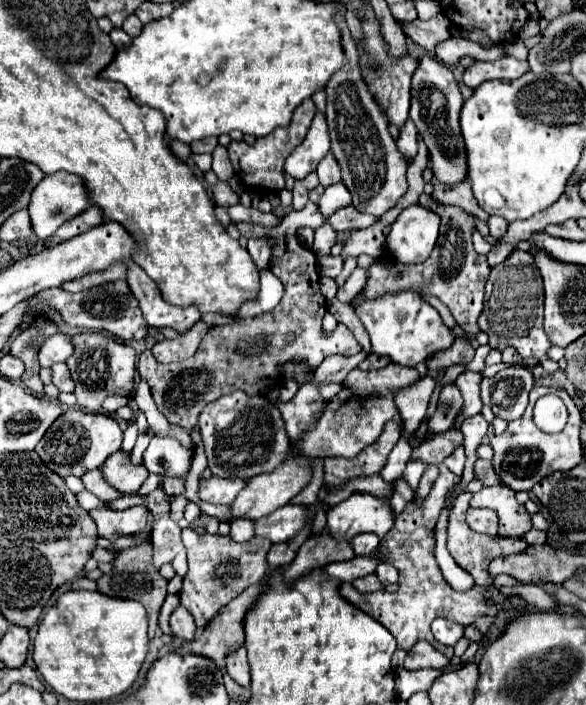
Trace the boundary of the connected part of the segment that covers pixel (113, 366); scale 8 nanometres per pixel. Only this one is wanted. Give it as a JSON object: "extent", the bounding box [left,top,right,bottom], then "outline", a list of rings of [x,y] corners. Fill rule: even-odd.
{"extent":[67,332,137,412],"outline":[[[81,332],[71,338],[75,352],[67,360],[67,368],[75,382],[75,396],[77,404],[83,410],[99,412],[101,404],[109,396],[129,396],[135,388],[135,366],[137,366],[137,352],[135,348],[117,342],[111,336],[103,336],[99,332]]]}

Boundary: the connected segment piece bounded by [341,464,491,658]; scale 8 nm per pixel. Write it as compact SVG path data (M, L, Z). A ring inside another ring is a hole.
M439 464L437 468L439 468L439 478L437 478L429 498L421 506L417 506L415 502L407 502L405 510L397 516L395 526L383 538L383 550L387 552L389 558L395 558L392 564L399 572L399 590L393 592L393 594L389 594L385 590L363 594L363 592L357 592L347 582L347 584L341 586L341 594L351 604L361 608L365 614L369 614L371 618L381 622L395 636L397 648L409 652L415 642L427 640L437 650L441 650L447 658L451 658L453 648L437 644L437 640L431 634L431 622L441 616L441 618L455 620L455 622L459 622L463 626L469 626L469 624L475 622L475 618L491 614L491 610L487 606L487 598L481 592L481 588L471 588L467 592L455 592L447 584L447 580L443 578L443 574L439 570L439 564L435 560L435 534L433 534L433 528L435 528L439 512L443 508L445 494L449 492L449 488L455 482L459 482L459 478L453 476L453 472L449 472L449 468L445 468L445 464Z

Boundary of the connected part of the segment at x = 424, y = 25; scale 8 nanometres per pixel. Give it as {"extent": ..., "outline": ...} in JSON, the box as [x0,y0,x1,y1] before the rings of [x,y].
{"extent":[403,12,451,54],"outline":[[[439,12],[435,18],[427,20],[427,22],[415,20],[413,24],[405,24],[403,30],[413,42],[423,46],[429,54],[435,54],[437,44],[451,36],[449,26],[451,26],[451,20],[443,12]]]}

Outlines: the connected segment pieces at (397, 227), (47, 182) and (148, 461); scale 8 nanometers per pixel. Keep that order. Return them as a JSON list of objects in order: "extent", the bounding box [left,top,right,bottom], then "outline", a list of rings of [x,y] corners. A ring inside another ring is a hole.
[{"extent":[387,204,439,264],"outline":[[[419,204],[405,208],[391,224],[387,250],[403,264],[425,262],[439,236],[439,216]]]},{"extent":[27,172,91,242],"outline":[[[55,172],[55,174],[45,176],[37,184],[37,188],[31,194],[31,202],[29,202],[27,210],[29,210],[33,232],[37,234],[37,238],[41,242],[45,242],[45,238],[49,238],[61,224],[65,224],[67,220],[71,220],[73,216],[77,216],[81,210],[85,210],[89,206],[91,204],[89,204],[85,188],[81,184],[81,178],[67,174],[67,172]]]},{"extent":[143,436,193,478],"outline":[[[153,436],[143,454],[143,464],[151,474],[181,478],[187,476],[191,458],[193,452],[189,452],[177,438]]]}]

